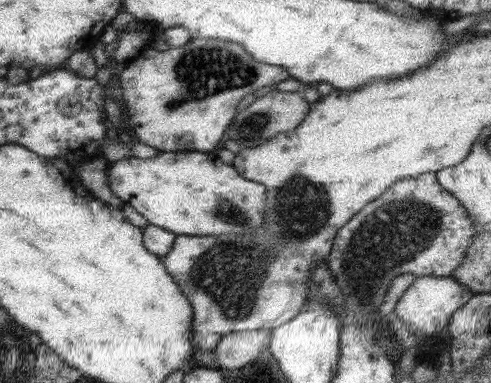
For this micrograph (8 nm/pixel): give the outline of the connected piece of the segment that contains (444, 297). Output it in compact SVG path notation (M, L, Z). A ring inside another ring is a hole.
M417 277L412 281L396 302L392 313L400 319L406 326L414 331L418 336L440 337L443 335L451 313L464 305L469 297L472 297L471 291L458 284L450 277Z

